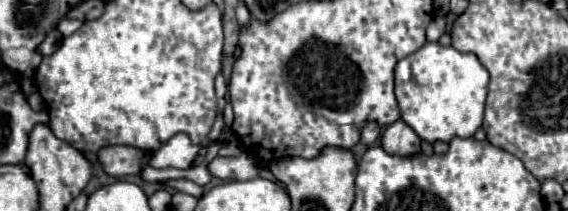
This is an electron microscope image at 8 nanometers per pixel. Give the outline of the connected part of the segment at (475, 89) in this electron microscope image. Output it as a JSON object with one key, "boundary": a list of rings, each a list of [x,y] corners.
{"boundary":[[[426,41],[418,51],[406,55],[396,65],[396,99],[400,105],[402,119],[418,133],[420,139],[434,141],[450,141],[452,137],[472,137],[484,117],[484,101],[488,93],[488,71],[482,67],[476,55],[456,51],[452,45],[440,45],[438,41]]]}

